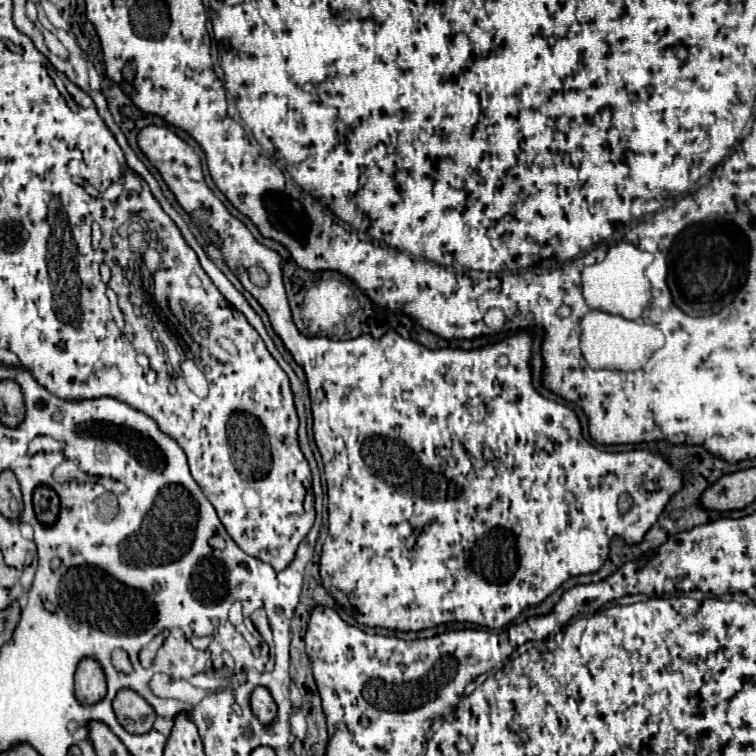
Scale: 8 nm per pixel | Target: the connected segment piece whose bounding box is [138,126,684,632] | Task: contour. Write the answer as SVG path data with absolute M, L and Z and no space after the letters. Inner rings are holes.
M162 126L142 128L138 134L138 146L140 146L142 154L150 160L150 164L162 174L166 186L176 196L176 202L186 212L188 210L206 210L208 212L208 224L218 232L218 236L222 240L222 254L224 254L228 268L238 276L242 286L266 310L274 332L282 338L284 346L288 348L288 352L292 354L296 364L300 364L306 372L308 392L310 392L310 400L312 400L312 416L314 416L314 442L322 456L326 484L328 484L328 522L330 522L328 532L332 534L326 539L320 554L320 578L326 590L338 588L342 594L348 596L348 600L356 612L358 624L380 626L380 628L400 630L400 632L420 632L420 630L434 628L434 626L448 624L448 622L472 622L472 624L486 626L490 630L500 630L500 628L504 628L504 624L518 618L520 612L526 610L528 606L542 604L568 578L578 576L578 574L598 572L610 552L610 536L624 536L626 544L640 544L644 540L646 532L656 524L658 516L662 514L662 510L666 508L670 498L676 492L680 492L680 488L684 488L684 472L658 452L632 450L632 452L612 454L612 452L602 452L596 446L592 446L590 442L586 442L574 410L564 404L558 404L554 400L548 400L534 390L534 386L530 382L532 380L532 376L530 376L532 336L526 332L510 336L496 344L488 344L478 350L460 350L460 348L432 350L432 348L422 346L420 342L402 338L394 330L388 330L378 340L372 338L370 334L362 334L354 340L338 340L338 342L328 340L324 336L314 336L314 338L302 336L290 318L290 306L286 300L286 292L282 288L280 256L276 252L268 250L266 246L258 244L254 240L254 236L250 234L250 230L238 218L234 218L226 210L226 206L218 200L218 196L206 186L198 154L182 138L178 138L172 130L162 128ZM252 266L262 268L268 274L268 282L264 286L256 286L250 280L248 270ZM566 490L572 490L576 494L576 506L566 504L562 500L562 494ZM624 492L630 492L634 504L626 514L620 514L616 508L616 502L618 502L618 496Z

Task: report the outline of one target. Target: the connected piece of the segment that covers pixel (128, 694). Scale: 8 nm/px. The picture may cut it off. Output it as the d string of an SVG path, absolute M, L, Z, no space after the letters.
M120 690L112 702L120 726L130 734L146 734L154 720L154 708L134 690Z

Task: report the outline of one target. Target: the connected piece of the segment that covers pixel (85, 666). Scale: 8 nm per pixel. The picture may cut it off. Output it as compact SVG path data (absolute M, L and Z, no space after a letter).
M82 658L74 678L76 678L76 698L80 704L94 704L106 696L106 676L98 660Z

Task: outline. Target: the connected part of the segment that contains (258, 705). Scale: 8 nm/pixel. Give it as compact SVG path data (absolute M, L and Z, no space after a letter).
M264 686L254 688L254 692L252 692L252 696L250 696L250 706L252 706L254 716L256 716L262 724L270 724L270 722L276 718L274 698L270 696L268 688L264 688Z

